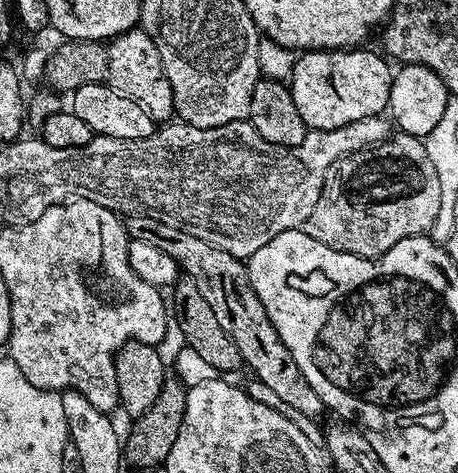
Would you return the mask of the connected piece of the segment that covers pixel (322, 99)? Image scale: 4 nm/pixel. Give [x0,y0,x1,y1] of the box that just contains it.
[288,47,394,130]

